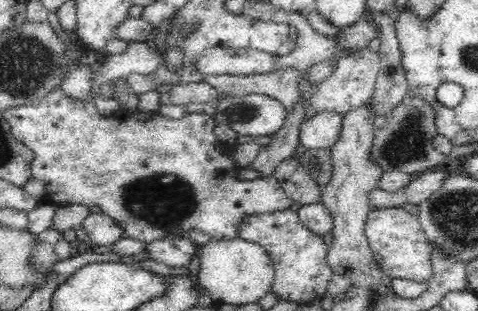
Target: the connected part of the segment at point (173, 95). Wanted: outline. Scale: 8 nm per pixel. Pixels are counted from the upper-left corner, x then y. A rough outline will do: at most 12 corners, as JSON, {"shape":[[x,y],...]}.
{"shape":[[208,82],[158,92],[160,105],[204,106],[218,97]]}

